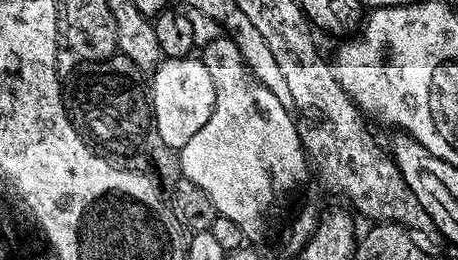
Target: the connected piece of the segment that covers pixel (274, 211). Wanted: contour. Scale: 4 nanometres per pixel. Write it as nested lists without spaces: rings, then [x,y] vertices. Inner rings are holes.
[[[220,34],[214,41],[211,41],[205,47],[202,47],[199,52],[199,59],[205,64],[207,71],[211,74],[215,86],[215,104],[214,112],[211,118],[208,118],[204,123],[203,128],[197,134],[192,135],[191,140],[185,146],[180,148],[179,158],[182,166],[182,177],[195,183],[208,198],[212,205],[215,206],[218,215],[235,222],[242,230],[242,234],[246,241],[259,242],[267,237],[273,222],[280,216],[283,206],[287,198],[306,180],[307,166],[309,167],[309,159],[305,153],[305,148],[301,144],[301,139],[297,133],[297,121],[294,113],[283,102],[279,102],[279,98],[275,98],[275,94],[271,94],[271,90],[267,90],[267,86],[260,84],[252,72],[249,71],[245,64],[243,54],[239,50],[239,46],[235,46],[235,42],[229,39],[228,35]]]

